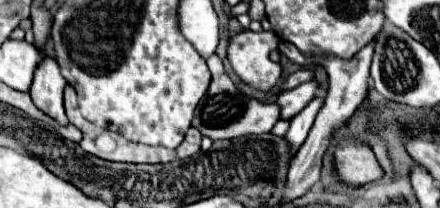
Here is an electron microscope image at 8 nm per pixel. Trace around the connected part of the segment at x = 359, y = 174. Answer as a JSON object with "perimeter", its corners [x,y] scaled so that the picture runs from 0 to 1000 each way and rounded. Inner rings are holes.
{"perimeter":[[[800,668],[777,678],[759,755],[764,755],[768,851],[795,889],[827,889],[868,841],[868,803],[859,793],[836,697],[809,688]]]}

